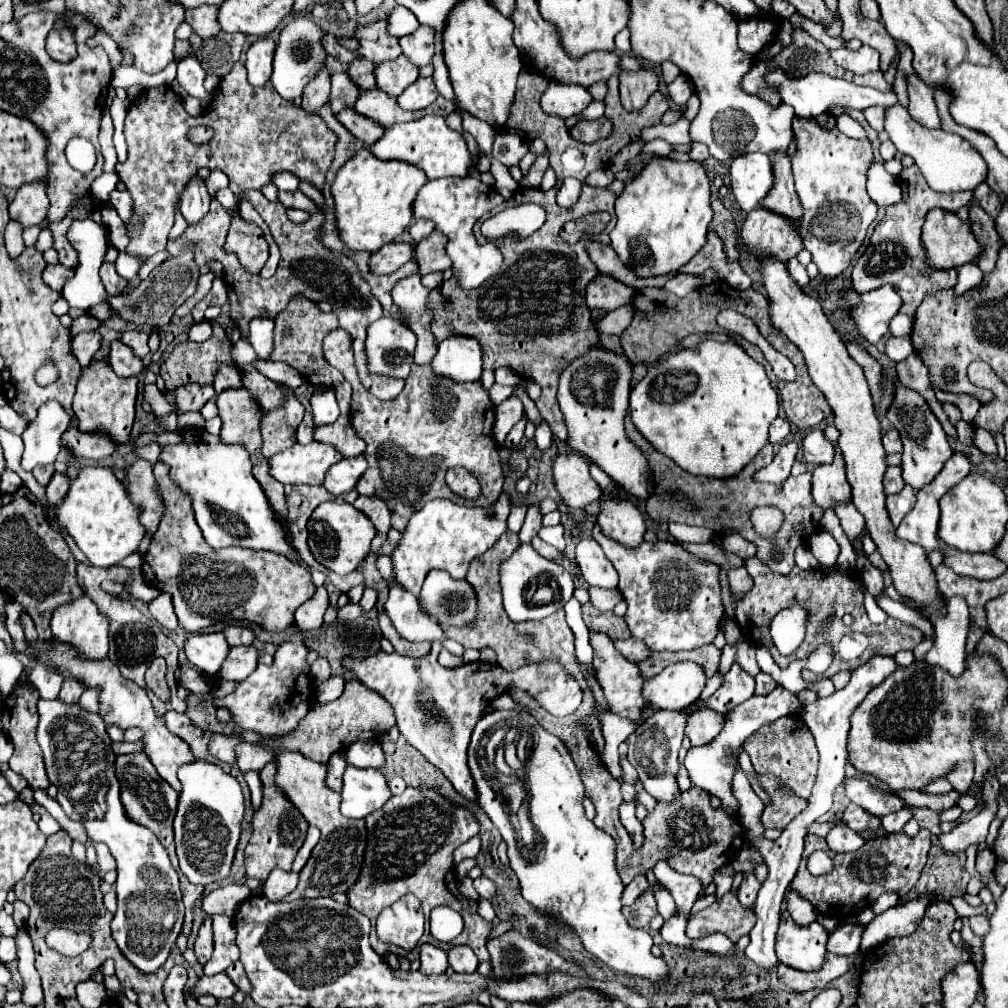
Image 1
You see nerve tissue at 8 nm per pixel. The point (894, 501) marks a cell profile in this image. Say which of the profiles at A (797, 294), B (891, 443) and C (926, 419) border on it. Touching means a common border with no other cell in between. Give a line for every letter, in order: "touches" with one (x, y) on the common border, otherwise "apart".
A: touches (888, 513)
B: apart
C: touches (910, 486)

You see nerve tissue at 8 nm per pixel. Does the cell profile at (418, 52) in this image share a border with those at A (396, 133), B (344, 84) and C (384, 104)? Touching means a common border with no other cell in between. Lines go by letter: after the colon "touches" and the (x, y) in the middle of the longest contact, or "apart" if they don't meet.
A: apart
B: apart
C: apart

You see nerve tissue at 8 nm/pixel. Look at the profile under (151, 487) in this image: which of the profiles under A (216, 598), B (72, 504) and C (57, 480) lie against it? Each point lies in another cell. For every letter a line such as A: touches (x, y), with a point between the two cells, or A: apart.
A: touches (162, 498)
B: touches (138, 504)
C: apart

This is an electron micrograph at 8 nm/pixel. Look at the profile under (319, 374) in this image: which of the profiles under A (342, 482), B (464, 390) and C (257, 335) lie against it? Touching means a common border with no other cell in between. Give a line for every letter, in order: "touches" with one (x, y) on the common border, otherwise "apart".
A: apart
B: touches (326, 359)
C: touches (273, 338)

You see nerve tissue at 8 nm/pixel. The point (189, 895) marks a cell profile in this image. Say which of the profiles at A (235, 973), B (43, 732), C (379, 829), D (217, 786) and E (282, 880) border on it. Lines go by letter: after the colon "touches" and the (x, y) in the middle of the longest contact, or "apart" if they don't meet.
A: apart
B: touches (183, 904)
C: apart
D: touches (192, 882)
E: apart

